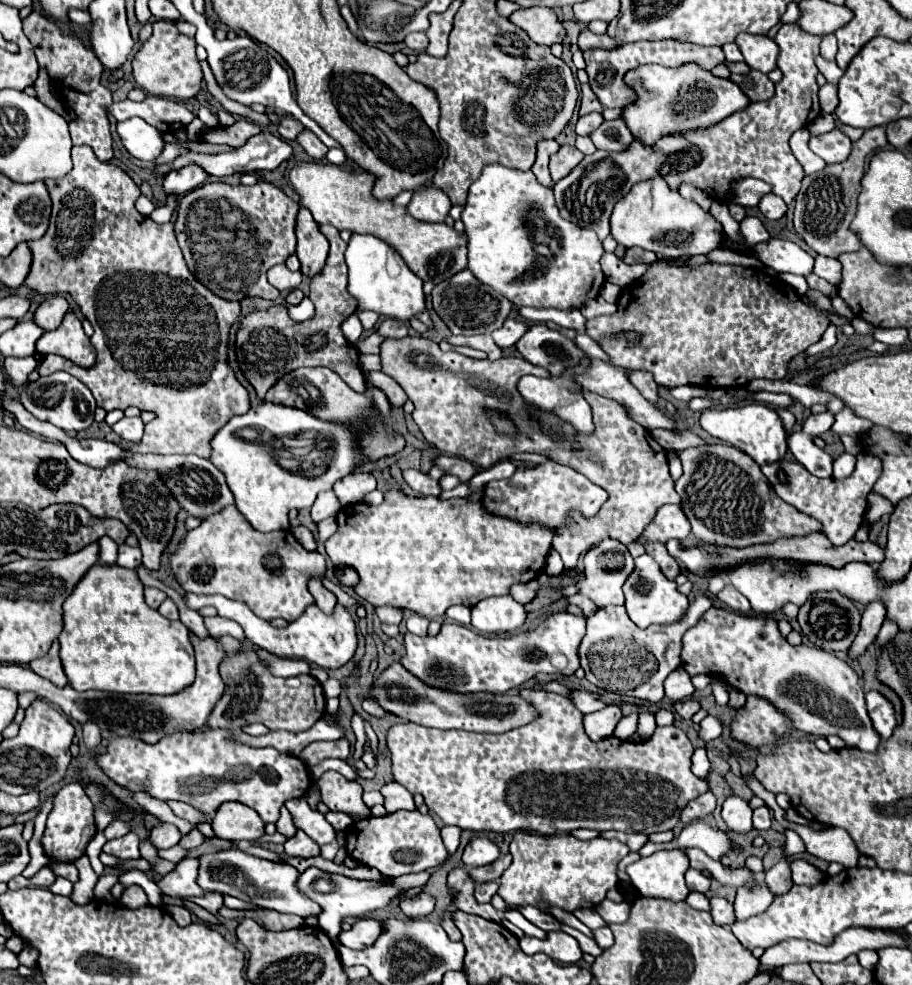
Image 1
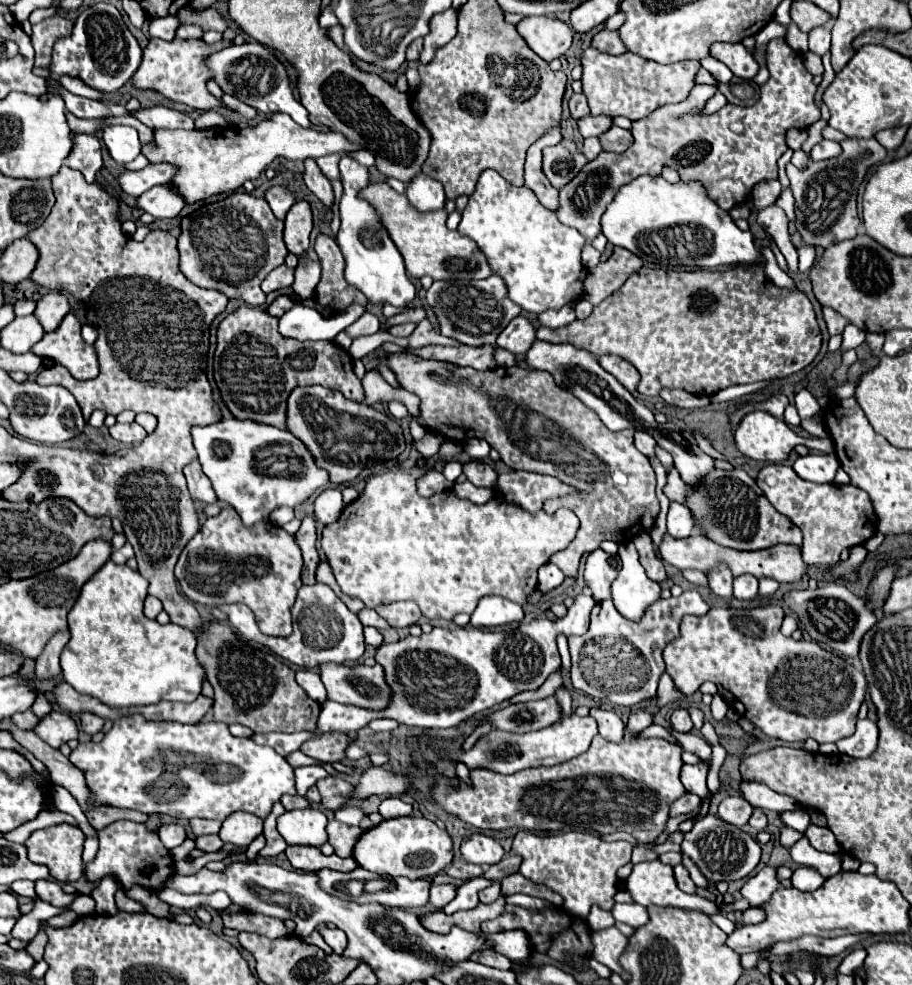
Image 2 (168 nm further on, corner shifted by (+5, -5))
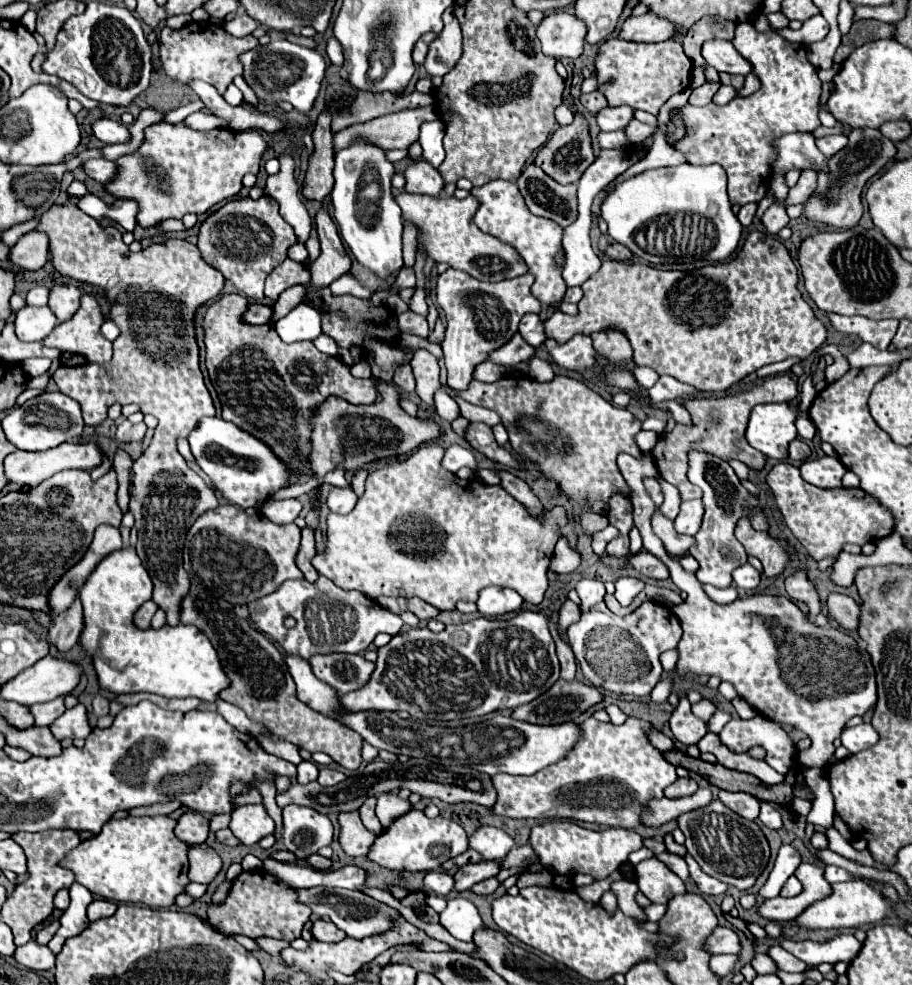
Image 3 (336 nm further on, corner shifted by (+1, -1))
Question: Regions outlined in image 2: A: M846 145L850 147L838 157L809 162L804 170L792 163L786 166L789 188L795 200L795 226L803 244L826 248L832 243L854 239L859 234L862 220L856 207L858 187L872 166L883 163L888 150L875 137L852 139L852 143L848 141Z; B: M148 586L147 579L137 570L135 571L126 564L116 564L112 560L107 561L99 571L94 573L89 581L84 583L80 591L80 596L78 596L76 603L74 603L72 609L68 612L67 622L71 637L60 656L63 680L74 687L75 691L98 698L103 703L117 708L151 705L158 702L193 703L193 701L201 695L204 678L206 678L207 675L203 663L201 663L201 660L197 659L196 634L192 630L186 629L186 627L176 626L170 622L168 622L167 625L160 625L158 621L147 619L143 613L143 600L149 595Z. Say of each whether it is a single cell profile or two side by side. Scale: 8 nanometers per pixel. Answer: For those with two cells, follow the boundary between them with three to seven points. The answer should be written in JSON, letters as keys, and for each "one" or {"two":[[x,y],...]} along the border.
{"A":"one","B":"one"}

